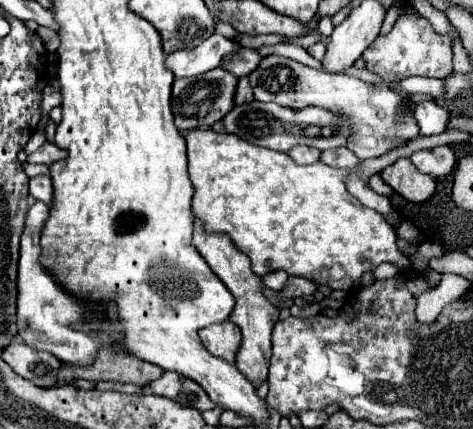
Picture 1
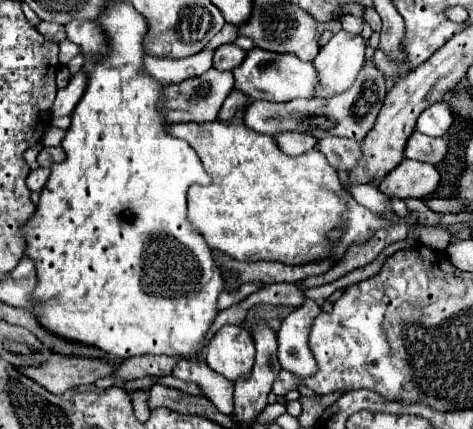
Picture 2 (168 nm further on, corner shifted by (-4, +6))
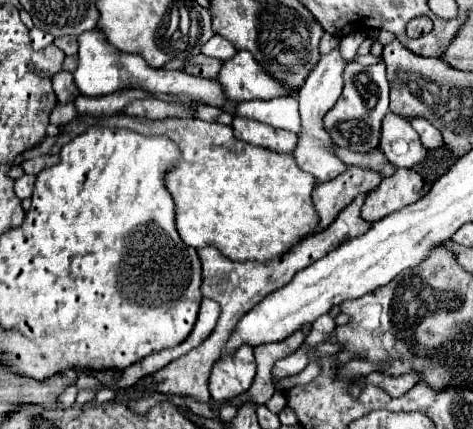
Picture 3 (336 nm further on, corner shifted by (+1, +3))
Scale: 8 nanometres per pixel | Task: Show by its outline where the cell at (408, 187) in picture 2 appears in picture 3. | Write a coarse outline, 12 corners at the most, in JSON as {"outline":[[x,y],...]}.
{"outline":[[398,168],[362,206],[366,222],[414,204],[424,180]]}

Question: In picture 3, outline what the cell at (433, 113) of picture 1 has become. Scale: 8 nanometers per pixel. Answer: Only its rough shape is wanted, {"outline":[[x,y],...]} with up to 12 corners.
{"outline":[[414,118],[426,150],[442,146],[442,136],[428,120]]}

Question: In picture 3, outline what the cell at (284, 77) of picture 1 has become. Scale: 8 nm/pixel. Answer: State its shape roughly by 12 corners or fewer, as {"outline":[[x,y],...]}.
{"outline":[[248,50],[224,60],[216,80],[234,102],[290,94]]}

